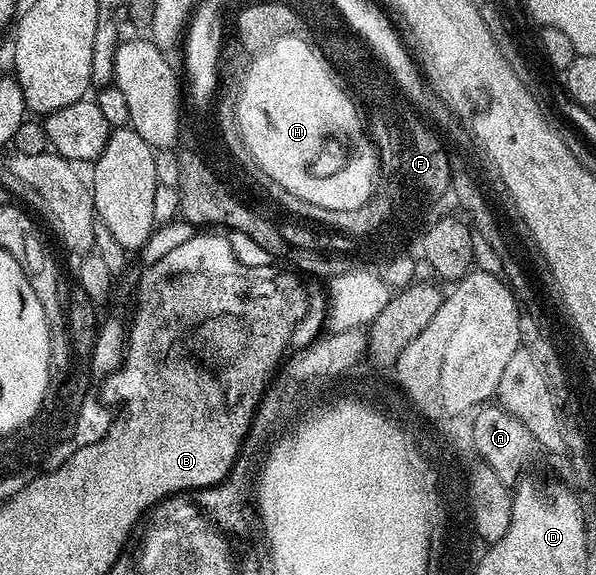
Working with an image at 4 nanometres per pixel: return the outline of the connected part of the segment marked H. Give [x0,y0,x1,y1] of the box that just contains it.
[238,33,380,209]

